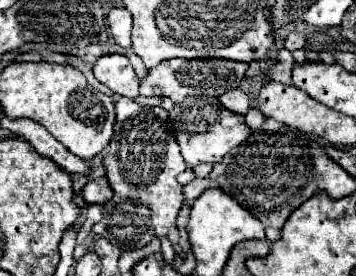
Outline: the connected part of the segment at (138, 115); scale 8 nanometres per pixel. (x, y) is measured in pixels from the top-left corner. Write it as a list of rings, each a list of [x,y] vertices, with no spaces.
[[[122,97],[116,103],[114,135],[104,157],[104,167],[114,197],[104,205],[102,221],[96,223],[92,231],[116,243],[122,251],[146,247],[154,237],[168,237],[176,255],[184,259],[186,253],[180,249],[176,229],[176,217],[184,195],[176,175],[188,165],[180,155],[180,147],[168,123],[168,113],[162,107],[140,107],[136,101]]]

